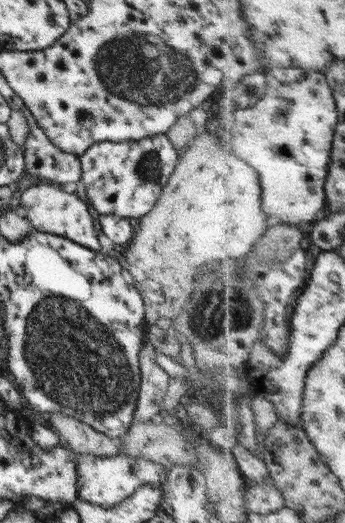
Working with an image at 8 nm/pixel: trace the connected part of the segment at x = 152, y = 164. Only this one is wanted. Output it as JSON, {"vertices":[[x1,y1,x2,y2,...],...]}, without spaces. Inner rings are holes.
{"vertices":[[167,134,128,142,97,142,79,156,90,204,100,215,116,215,136,222,152,210,176,169,179,153]]}

